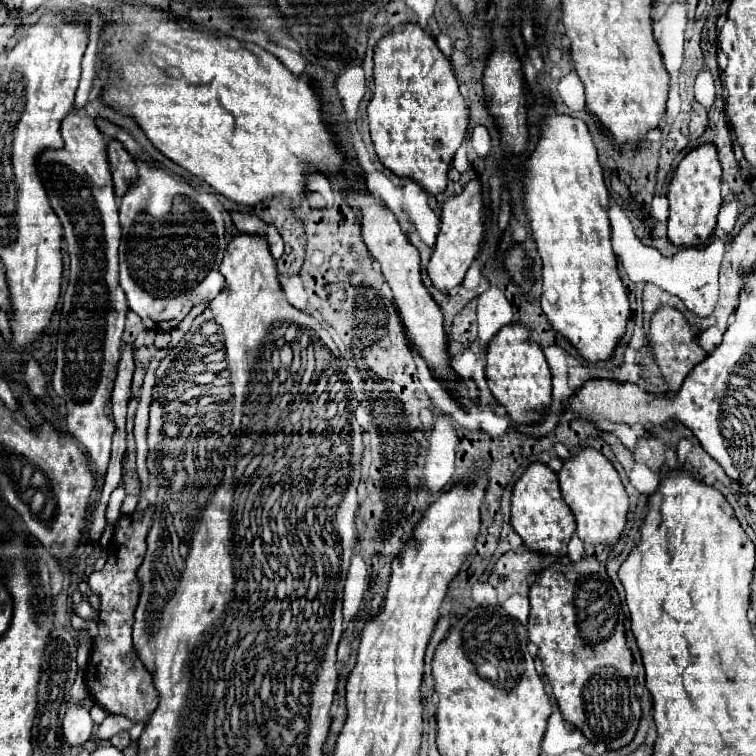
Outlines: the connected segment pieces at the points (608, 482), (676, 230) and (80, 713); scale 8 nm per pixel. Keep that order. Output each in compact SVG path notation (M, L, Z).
M582 449L570 461L562 463L562 471L558 473L560 491L568 507L576 517L576 535L584 545L606 545L612 549L626 527L626 515L630 509L628 495L620 481L618 471L612 463L596 449Z
M702 145L690 151L680 161L668 189L668 203L670 203L668 239L672 245L692 247L692 245L702 245L704 241L708 241L708 237L712 237L716 227L716 217L722 205L720 183L722 183L722 169L714 145Z
M86 695L80 703L70 705L64 715L64 737L72 747L84 745L94 729L94 721L90 717L90 709L94 707L94 699Z

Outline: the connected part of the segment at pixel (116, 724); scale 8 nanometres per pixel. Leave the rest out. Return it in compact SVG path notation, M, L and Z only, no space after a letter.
M108 715L104 719L102 725L98 725L96 733L98 733L98 739L100 741L108 741L112 735L120 733L120 731L130 731L134 725L132 719L126 719L126 717L118 717L118 715Z

